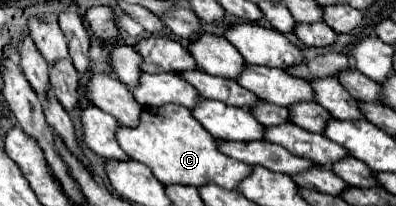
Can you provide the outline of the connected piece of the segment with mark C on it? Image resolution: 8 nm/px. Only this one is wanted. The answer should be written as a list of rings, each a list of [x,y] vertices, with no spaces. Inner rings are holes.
[[[165,105],[163,109],[145,107],[141,113],[141,125],[135,129],[119,127],[117,141],[131,159],[145,163],[163,185],[219,185],[225,189],[237,189],[251,173],[251,165],[223,155],[215,137],[203,129],[187,107],[181,105]]]

